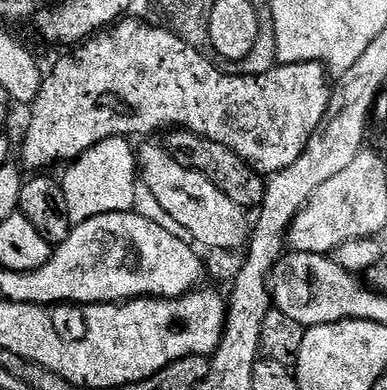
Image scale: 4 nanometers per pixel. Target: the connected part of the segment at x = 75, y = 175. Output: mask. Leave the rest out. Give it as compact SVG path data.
M122 136L103 140L67 165L68 173L62 176L62 187L68 216L73 222L105 216L111 212L131 212L137 207L138 156L128 144L131 143Z

